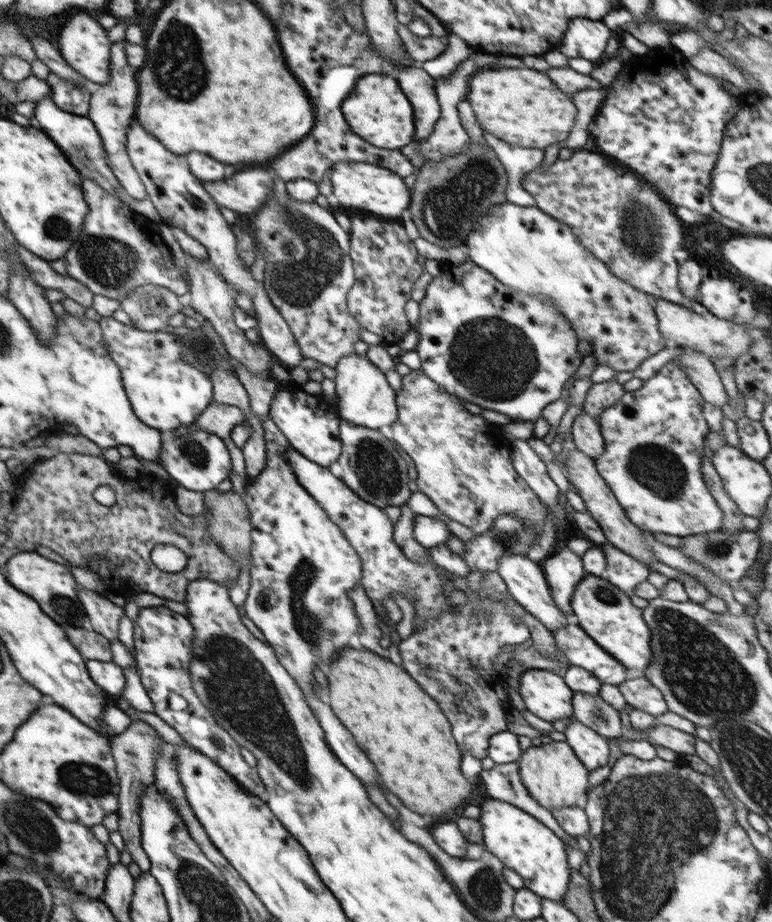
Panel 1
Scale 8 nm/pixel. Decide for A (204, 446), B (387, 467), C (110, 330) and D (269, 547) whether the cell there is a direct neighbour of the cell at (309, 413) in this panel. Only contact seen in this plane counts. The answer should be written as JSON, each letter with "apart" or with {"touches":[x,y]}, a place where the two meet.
{"A":"apart","B":{"touches":[339,439]},"C":"apart","D":{"touches":[279,430]}}

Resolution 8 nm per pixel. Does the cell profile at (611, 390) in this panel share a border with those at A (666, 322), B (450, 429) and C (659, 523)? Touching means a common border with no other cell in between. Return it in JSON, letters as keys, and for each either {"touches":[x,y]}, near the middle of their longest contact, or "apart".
{"A":"apart","B":"apart","C":{"touches":[610,406]}}

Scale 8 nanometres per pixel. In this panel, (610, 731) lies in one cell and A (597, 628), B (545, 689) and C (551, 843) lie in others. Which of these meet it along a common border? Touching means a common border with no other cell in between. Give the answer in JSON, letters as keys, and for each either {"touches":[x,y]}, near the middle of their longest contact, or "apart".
{"A":"apart","B":{"touches":[572,704]},"C":"apart"}

